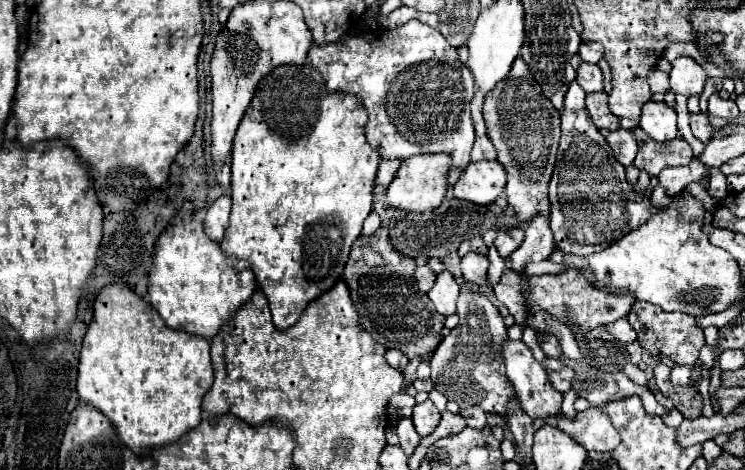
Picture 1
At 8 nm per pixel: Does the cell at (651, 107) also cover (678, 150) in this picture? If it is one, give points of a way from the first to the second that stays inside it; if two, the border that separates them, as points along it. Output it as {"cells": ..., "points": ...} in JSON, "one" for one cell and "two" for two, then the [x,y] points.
{"cells":"two","points":[[639,127],[652,140],[659,143],[669,142],[679,135]]}

